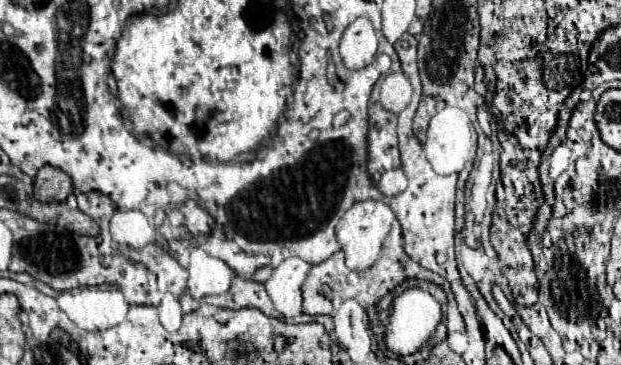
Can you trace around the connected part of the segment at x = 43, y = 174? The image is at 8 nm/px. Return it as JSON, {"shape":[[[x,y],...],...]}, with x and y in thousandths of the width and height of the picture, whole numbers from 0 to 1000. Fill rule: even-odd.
{"shape":[[[82,452],[63,463],[56,485],[56,545],[69,556],[105,551],[114,529],[118,529],[118,501],[105,468]]]}

